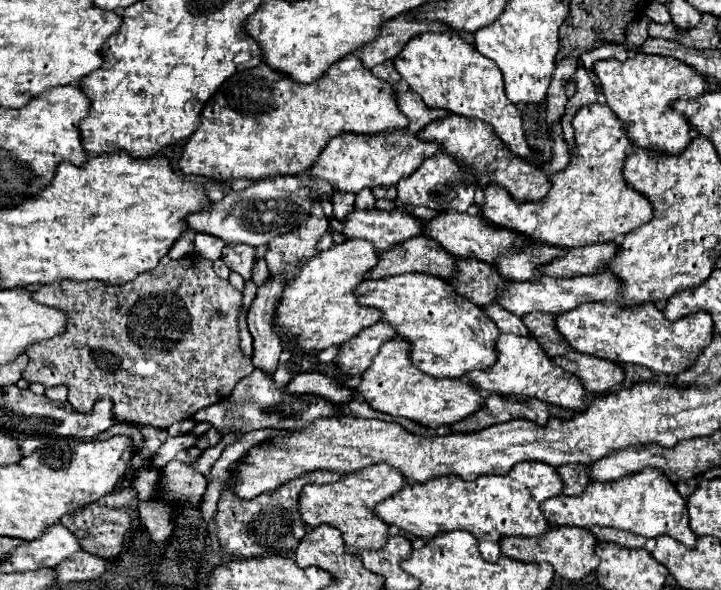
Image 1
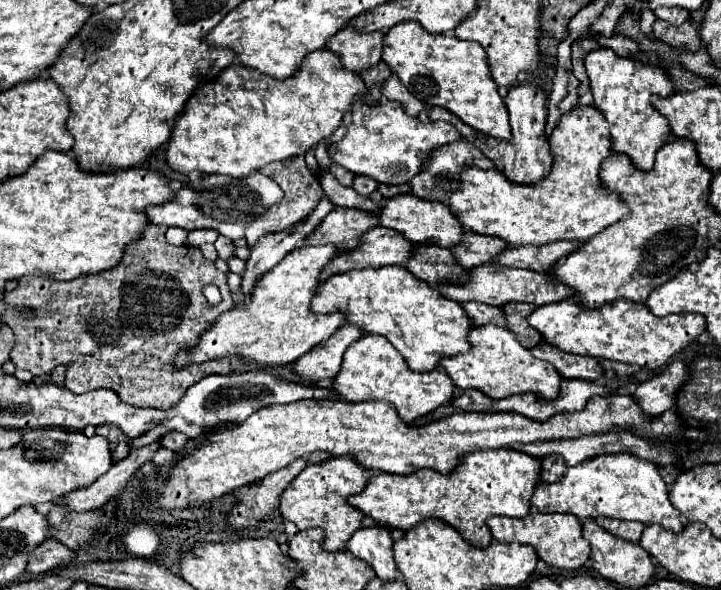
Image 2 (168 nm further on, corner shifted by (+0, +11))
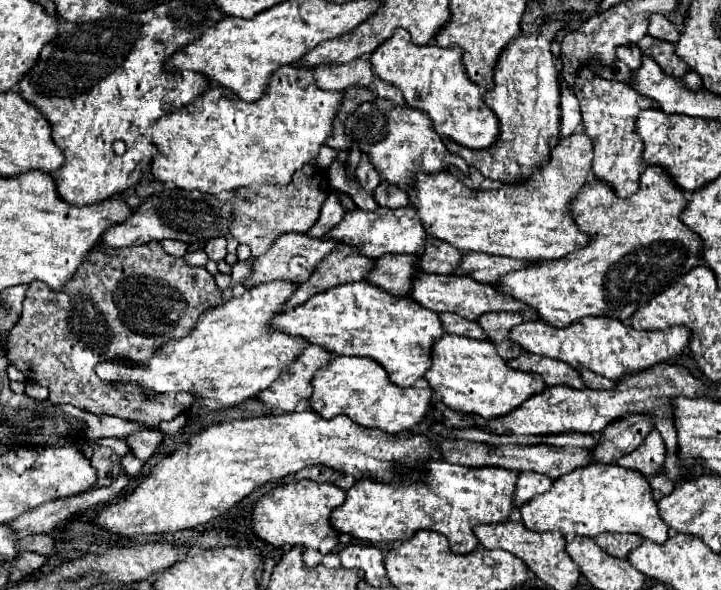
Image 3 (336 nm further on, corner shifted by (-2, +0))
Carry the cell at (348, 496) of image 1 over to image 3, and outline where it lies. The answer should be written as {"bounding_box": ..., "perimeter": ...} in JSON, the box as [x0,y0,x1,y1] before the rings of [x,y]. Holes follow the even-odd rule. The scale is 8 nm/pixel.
{"bounding_box":[254,480,346,566],"perimeter":[[[302,480],[276,486],[270,494],[262,496],[254,508],[254,534],[272,546],[304,546],[304,564],[318,566],[324,556],[340,546],[340,534],[330,524],[334,508],[344,504],[346,490],[336,484]]]}

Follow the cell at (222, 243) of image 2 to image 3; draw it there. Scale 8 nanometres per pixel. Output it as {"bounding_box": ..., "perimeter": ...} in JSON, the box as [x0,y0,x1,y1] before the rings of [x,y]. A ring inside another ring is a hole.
{"bounding_box":[206,238,226,262],"perimeter":[[[214,238],[206,244],[206,254],[212,262],[222,262],[226,258],[226,238]]]}

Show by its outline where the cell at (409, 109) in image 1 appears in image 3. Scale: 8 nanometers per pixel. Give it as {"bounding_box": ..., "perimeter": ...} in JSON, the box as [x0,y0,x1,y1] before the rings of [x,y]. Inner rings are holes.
{"bounding_box":[372,78,406,106],"perimeter":[[[376,78],[376,80],[374,80],[374,84],[372,84],[372,88],[374,88],[374,92],[376,92],[380,98],[390,100],[390,102],[394,102],[394,104],[398,104],[398,106],[406,106],[404,96],[402,96],[402,92],[400,92],[396,86],[386,84],[384,80]]]}

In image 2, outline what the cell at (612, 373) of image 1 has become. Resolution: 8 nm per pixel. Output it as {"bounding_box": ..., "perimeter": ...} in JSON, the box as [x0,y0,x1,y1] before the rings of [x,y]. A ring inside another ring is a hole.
{"bounding_box":[530,343,604,379],"perimeter":[[[538,343],[530,349],[530,353],[538,359],[544,359],[556,367],[560,377],[564,379],[596,379],[602,377],[604,371],[598,365],[598,361],[592,361],[592,357],[576,357],[572,353],[560,353],[560,349],[552,349],[552,345]]]}

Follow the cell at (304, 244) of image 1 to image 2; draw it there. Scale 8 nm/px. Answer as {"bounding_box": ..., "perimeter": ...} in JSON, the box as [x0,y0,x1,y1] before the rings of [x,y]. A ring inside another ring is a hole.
{"bounding_box":[246,167,324,245],"perimeter":[[[282,167],[280,171],[272,173],[272,179],[280,185],[280,189],[284,191],[284,197],[282,197],[282,201],[278,201],[270,209],[266,209],[260,217],[256,217],[252,223],[248,223],[248,227],[246,227],[246,241],[248,241],[248,245],[254,245],[256,239],[260,239],[262,235],[276,233],[276,231],[284,231],[290,225],[302,221],[304,217],[310,215],[310,211],[314,211],[314,207],[318,205],[320,197],[324,195],[324,191],[322,191],[322,187],[318,183],[320,181],[318,175],[312,173],[308,167],[300,167],[300,169]]]}

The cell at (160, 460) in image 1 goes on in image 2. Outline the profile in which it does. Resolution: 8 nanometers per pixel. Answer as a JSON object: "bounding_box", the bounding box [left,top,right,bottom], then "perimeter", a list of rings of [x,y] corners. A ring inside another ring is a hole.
{"bounding_box":[62,443,160,513],"perimeter":[[[158,443],[140,447],[140,449],[130,449],[130,455],[118,463],[114,463],[98,481],[94,481],[90,487],[82,487],[82,489],[74,489],[68,495],[64,495],[62,505],[68,511],[76,511],[76,513],[84,513],[90,509],[98,509],[102,507],[108,499],[116,497],[126,483],[130,481],[130,477],[136,473],[136,469],[140,465],[144,465],[146,461],[150,461],[152,453],[156,453],[156,449],[160,449]]]}

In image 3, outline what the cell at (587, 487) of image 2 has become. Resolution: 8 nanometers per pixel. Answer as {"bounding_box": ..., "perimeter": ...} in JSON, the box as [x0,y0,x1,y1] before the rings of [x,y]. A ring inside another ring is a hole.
{"bounding_box":[520,464,668,544],"perimeter":[[[588,464],[558,478],[552,488],[534,496],[520,508],[524,526],[534,532],[558,530],[564,536],[598,536],[602,532],[628,532],[656,544],[668,540],[668,524],[660,518],[658,504],[646,476],[618,464]]]}

